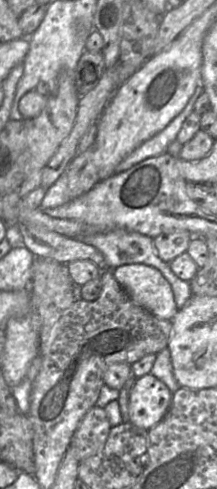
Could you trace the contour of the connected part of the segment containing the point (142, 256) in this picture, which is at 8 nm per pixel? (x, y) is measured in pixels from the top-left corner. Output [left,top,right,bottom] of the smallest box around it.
[74,229,193,309]

